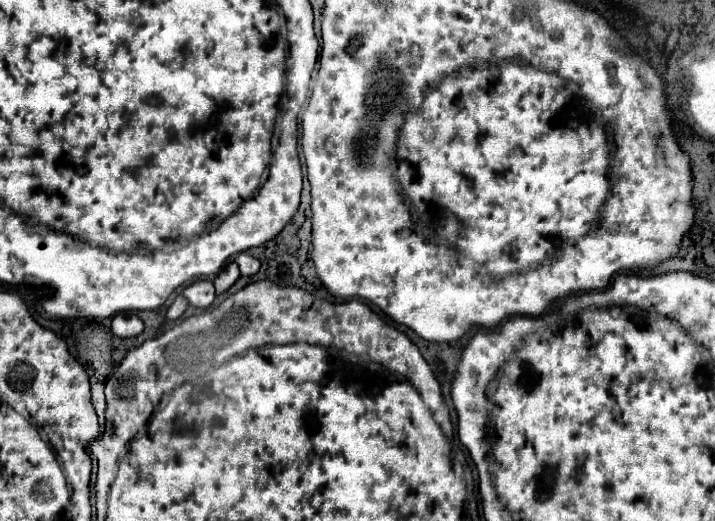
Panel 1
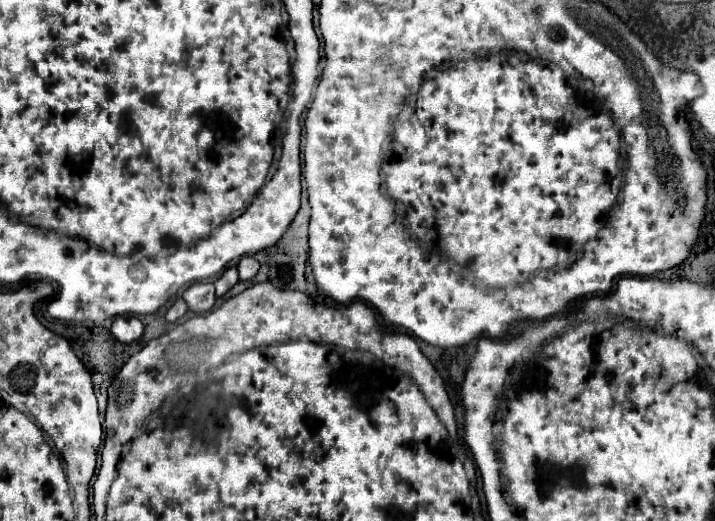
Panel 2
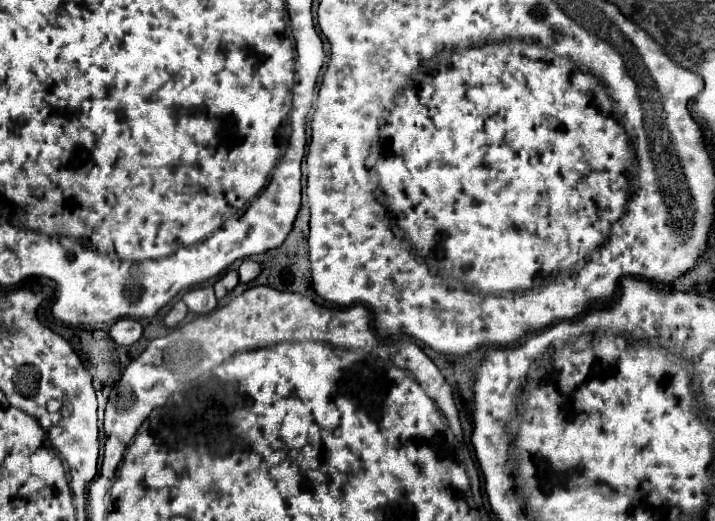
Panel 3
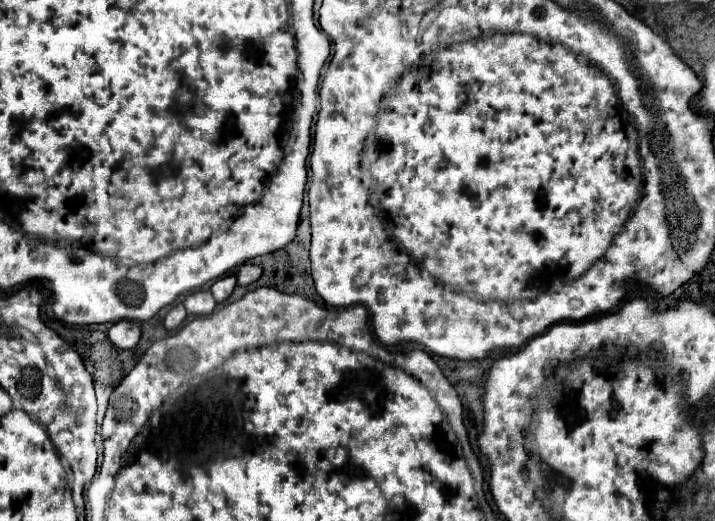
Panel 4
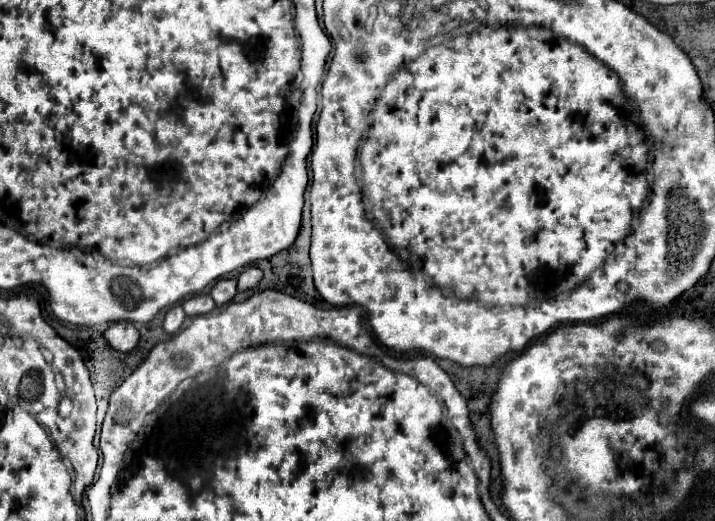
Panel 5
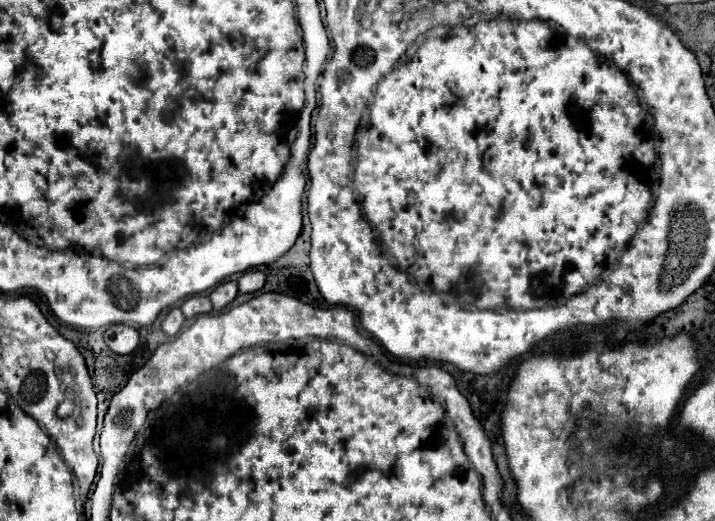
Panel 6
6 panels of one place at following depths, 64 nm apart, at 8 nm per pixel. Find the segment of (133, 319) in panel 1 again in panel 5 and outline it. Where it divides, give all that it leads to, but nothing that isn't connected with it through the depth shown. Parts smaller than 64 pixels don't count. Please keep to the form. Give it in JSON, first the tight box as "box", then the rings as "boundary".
{"box":[104,322,138,352],"boundary":[[[116,322],[104,332],[106,342],[118,352],[130,352],[138,344],[138,330],[130,322]]]}

